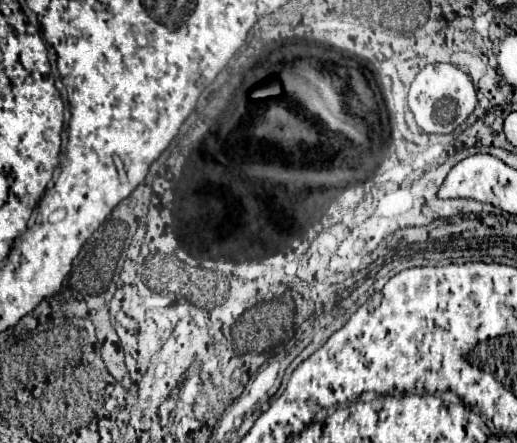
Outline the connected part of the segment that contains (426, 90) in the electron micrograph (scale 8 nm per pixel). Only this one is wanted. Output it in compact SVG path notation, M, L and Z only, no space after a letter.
M431 64L425 66L413 80L409 90L409 108L421 130L429 134L449 134L461 126L467 116L475 110L477 96L471 78L455 68L453 64Z

